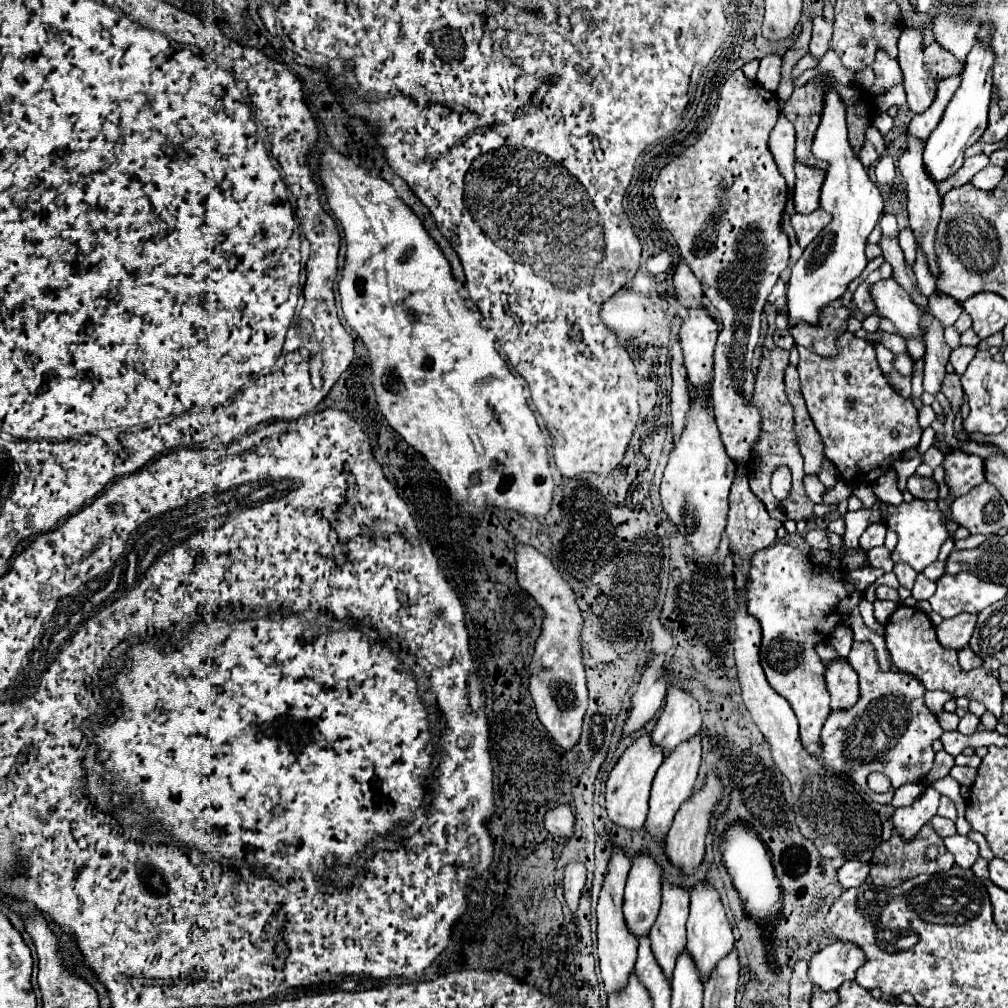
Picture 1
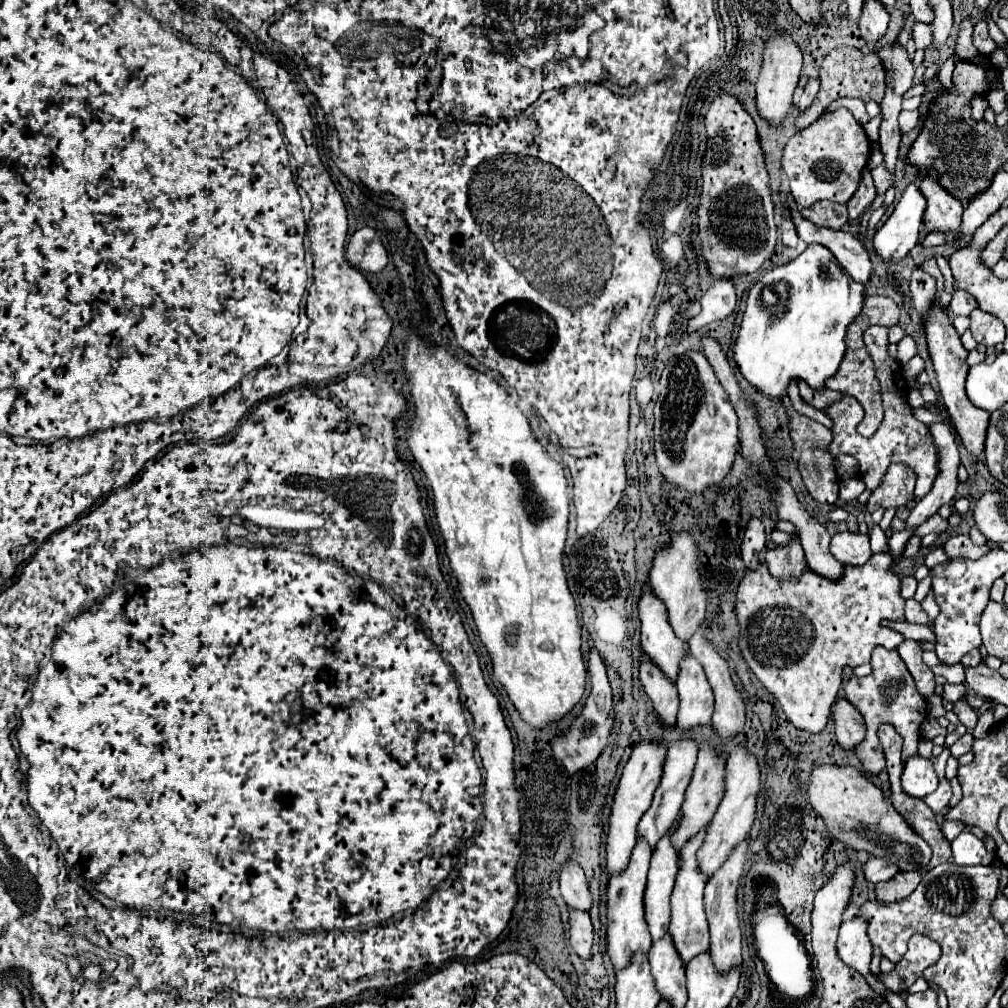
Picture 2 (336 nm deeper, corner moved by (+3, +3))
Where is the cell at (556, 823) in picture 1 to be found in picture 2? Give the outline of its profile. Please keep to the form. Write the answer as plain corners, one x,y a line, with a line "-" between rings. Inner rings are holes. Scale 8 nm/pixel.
569,858
559,872
559,882
561,882
561,896
569,906
579,908
579,910
589,910
591,908
587,878
585,878
579,862

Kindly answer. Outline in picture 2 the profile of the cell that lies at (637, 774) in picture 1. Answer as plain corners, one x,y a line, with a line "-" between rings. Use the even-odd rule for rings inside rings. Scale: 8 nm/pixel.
647,656
641,658
639,680
645,688
645,694
653,702
653,710
655,710
661,726
663,728
673,728
675,718
677,718
677,708
679,708
679,698
677,698
675,684

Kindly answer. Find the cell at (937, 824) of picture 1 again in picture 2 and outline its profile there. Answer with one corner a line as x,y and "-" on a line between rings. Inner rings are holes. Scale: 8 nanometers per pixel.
943,820
941,830
943,830
943,834
945,834
947,840
953,840
959,832
965,830
965,824
963,822
957,822
957,820

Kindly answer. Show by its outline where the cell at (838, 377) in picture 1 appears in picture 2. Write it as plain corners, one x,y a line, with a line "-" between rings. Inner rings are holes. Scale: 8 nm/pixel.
869,326
863,334
863,342
865,342
869,356
875,362
875,374
877,374
877,380
881,384
885,418
871,438
863,438
855,430
857,424
863,420
863,408
857,402
857,398
843,394
843,398
839,402
835,402
823,410
823,414
827,414
833,420
833,428
831,428
833,440
827,446
827,452
831,456
839,456
839,454
853,456
859,462
859,476
865,482
867,490
875,490
879,486
879,482
883,482
885,470
891,464
907,464
917,474
915,498
923,498
929,492
929,488
933,486
933,480
937,476
937,456
935,456
933,438
929,434
929,428
923,422
919,422
917,418
913,418
911,408
905,400
905,378
901,374
901,366
897,364
897,360
893,360
887,354
887,344
889,344
887,328
885,326

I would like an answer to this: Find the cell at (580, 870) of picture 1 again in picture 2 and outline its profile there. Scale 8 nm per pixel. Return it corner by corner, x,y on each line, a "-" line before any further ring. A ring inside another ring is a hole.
569,908
569,944
571,944
571,948
581,958
589,958
591,942
593,942
593,926
589,920
589,912

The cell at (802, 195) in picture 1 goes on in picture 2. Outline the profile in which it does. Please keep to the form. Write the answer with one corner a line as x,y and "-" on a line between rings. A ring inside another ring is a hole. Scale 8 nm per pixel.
847,108
821,114
811,126
797,132
783,148
781,166
791,186
791,196
799,206
811,206
817,200
845,204
859,186
861,170
869,160
869,138
863,126

